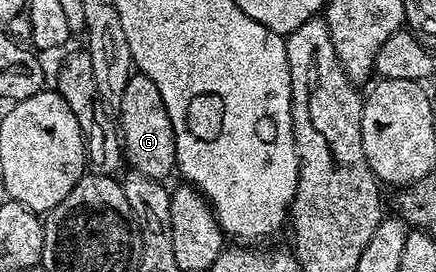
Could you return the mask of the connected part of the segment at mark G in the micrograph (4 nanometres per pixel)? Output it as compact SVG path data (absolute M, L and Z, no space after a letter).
M132 75L126 82L118 115L118 135L127 167L151 180L167 181L167 176L176 168L176 147L170 114L166 114L166 106L162 102L162 94L158 94L158 86L154 86L150 78Z

